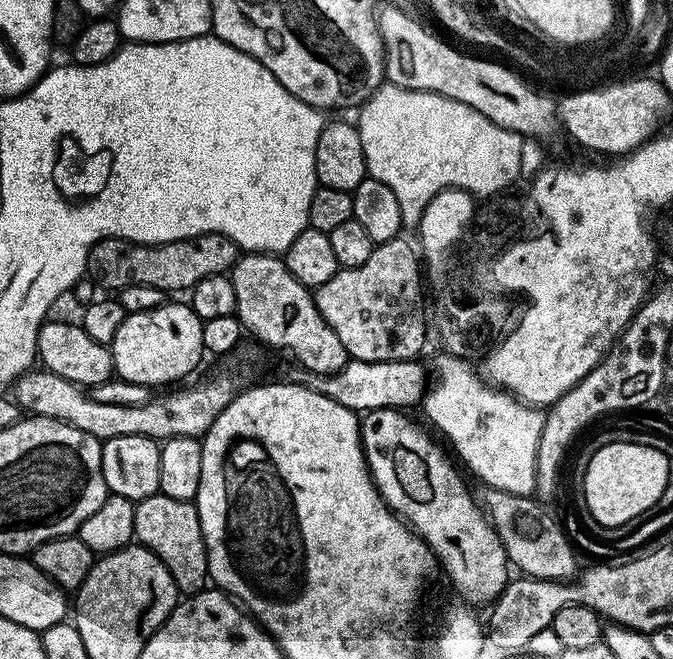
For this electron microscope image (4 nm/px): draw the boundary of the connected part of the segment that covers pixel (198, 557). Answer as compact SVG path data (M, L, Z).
M147 496L139 501L134 510L134 540L141 548L148 548L168 568L168 573L176 583L177 589L184 594L195 594L209 583L208 551L204 545L202 526L198 518L198 510L191 500L175 500L169 496Z

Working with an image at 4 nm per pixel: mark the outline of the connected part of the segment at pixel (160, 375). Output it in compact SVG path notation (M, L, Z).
M165 302L150 310L127 313L122 326L118 328L118 334L114 336L114 342L110 346L115 375L131 384L149 386L172 384L175 380L190 375L199 366L200 359L205 359L206 356L202 342L203 329L204 321L198 318L198 314L194 314L194 310L187 303L171 304L171 302Z

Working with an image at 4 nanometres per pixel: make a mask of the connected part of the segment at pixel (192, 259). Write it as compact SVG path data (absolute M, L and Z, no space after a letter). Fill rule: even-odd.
M207 232L194 238L186 238L169 244L135 244L111 236L98 241L88 251L87 275L101 289L119 290L126 286L154 286L165 294L187 293L202 278L231 273L240 259L242 249L226 234Z

